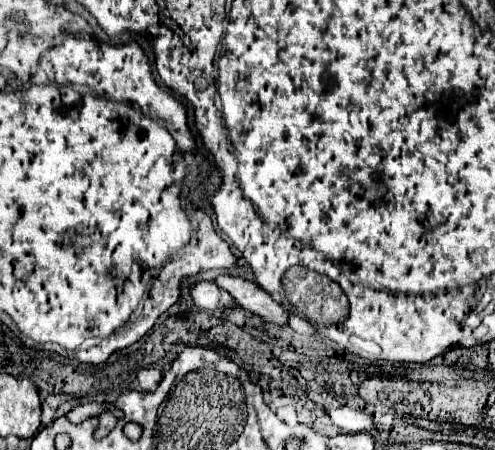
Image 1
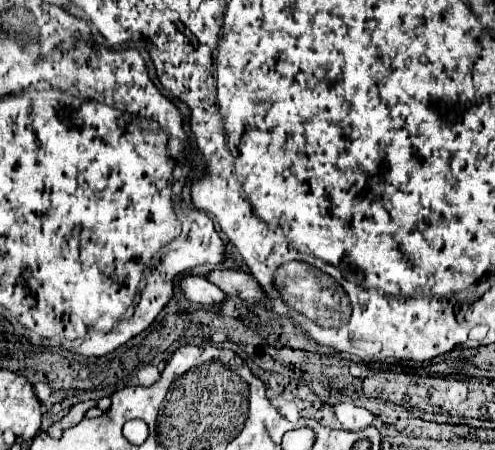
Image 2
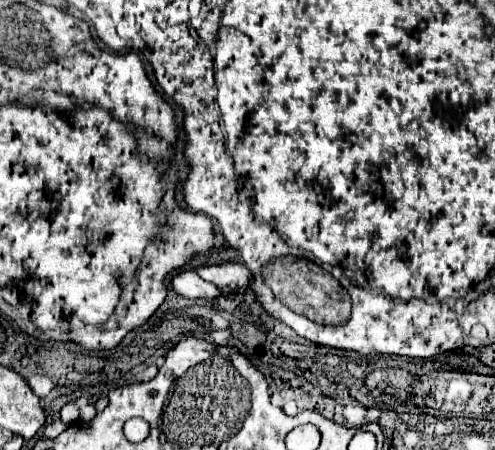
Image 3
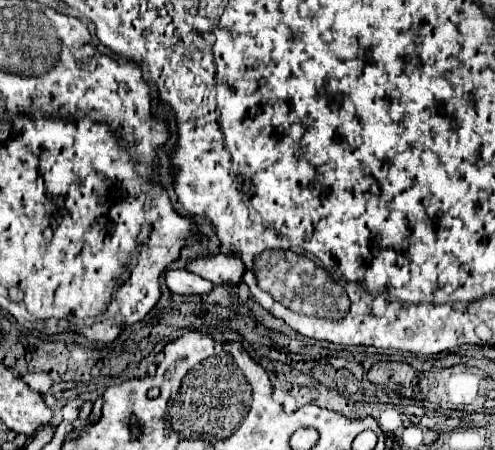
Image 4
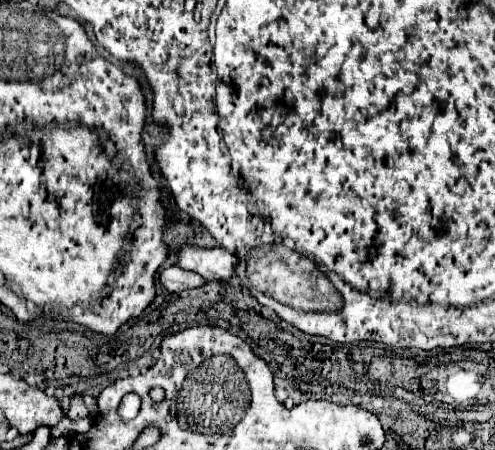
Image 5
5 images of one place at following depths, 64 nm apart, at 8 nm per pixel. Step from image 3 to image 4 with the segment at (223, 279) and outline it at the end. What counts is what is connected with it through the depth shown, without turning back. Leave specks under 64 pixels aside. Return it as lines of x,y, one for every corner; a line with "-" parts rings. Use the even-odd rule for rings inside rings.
218,254
214,258
196,258
188,264
188,270
210,280
212,284
238,284
246,272
244,262
236,256

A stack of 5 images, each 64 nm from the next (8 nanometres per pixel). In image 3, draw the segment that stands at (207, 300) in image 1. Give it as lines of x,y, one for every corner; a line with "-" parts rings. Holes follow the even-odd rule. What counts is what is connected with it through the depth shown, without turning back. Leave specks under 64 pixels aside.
194,270
190,272
180,272
172,278
174,290
184,296
184,298
206,298
206,300
216,300
222,292
218,286
202,280

